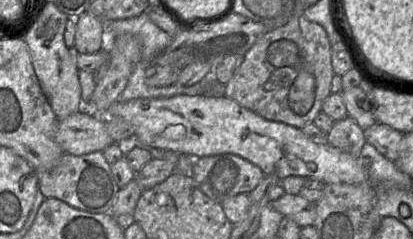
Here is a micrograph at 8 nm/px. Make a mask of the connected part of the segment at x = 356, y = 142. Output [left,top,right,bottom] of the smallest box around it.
[326,116,366,158]

